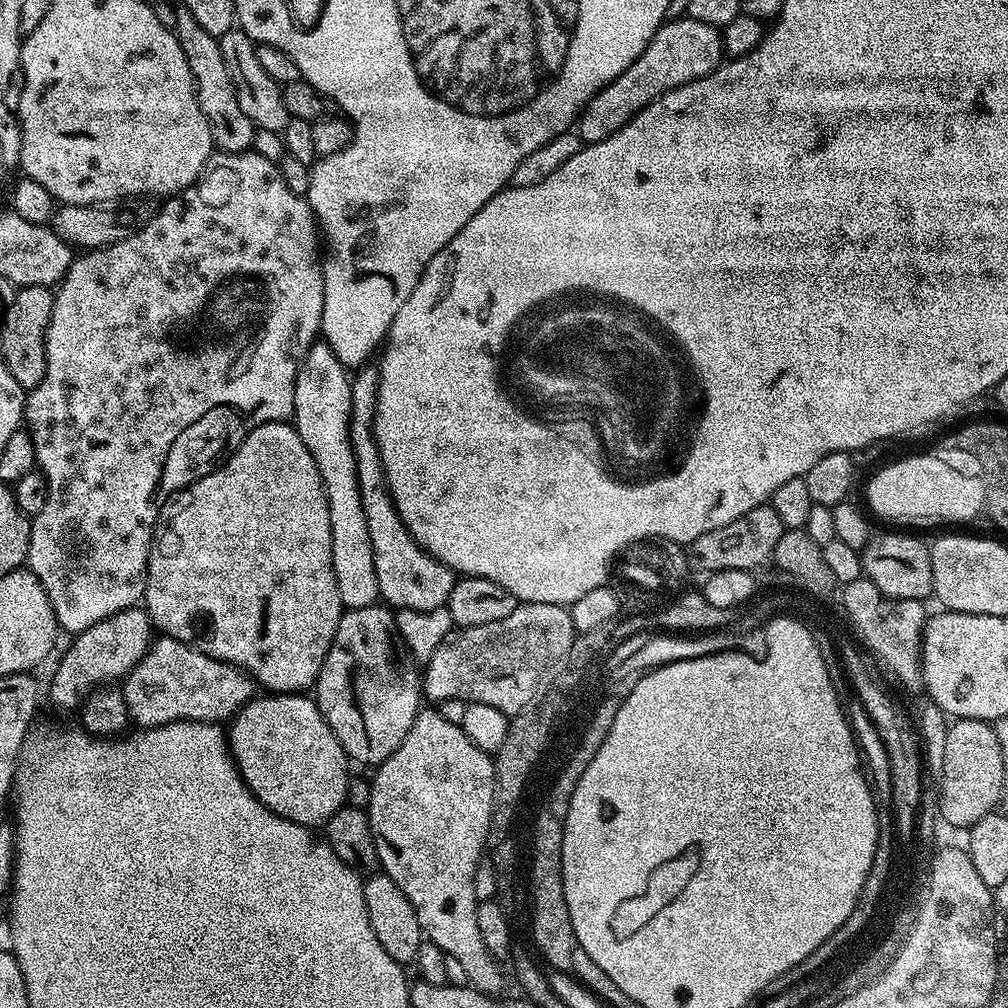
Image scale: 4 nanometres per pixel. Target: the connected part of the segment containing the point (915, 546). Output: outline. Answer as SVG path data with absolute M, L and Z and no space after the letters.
M892 530L885 536L873 535L869 539L867 548L863 549L863 575L884 596L892 600L923 600L927 601L933 595L932 583L934 570L932 569L932 554L927 543L919 540L919 535L903 536L903 531Z

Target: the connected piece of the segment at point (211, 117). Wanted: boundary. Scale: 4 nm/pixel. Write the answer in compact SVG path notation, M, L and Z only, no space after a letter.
M182 2L177 3L174 31L178 46L182 46L182 54L186 54L190 74L196 83L196 97L202 106L202 114L206 114L208 119L213 145L221 152L249 151L257 127L250 122L250 118L246 118L242 106L239 105L236 88L232 85L232 74L224 61L219 39L206 34L206 30L202 30L202 25Z

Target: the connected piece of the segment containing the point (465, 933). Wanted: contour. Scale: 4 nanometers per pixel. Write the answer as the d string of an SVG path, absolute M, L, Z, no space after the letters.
M425 707L416 716L414 726L410 726L410 734L406 734L402 746L398 746L398 750L394 750L394 754L390 754L390 758L386 758L380 763L375 772L376 777L371 777L370 780L372 793L366 811L370 830L374 834L374 846L378 850L383 875L388 876L394 882L398 882L398 890L402 890L402 894L406 894L406 898L410 898L410 906L414 906L414 910L418 914L421 933L429 941L432 941L434 946L440 947L446 956L457 959L463 965L468 984L480 992L499 993L499 988L504 984L504 972L500 969L503 967L501 961L492 956L490 950L486 950L486 942L482 942L482 934L478 930L478 914L476 913L478 901L474 894L474 874L480 864L481 856L486 851L486 845L480 840L480 826L482 824L487 827L491 826L492 809L496 803L496 766L493 757L485 749L479 748L464 733L464 729L459 724L446 722L446 718L442 718L442 714L435 707Z

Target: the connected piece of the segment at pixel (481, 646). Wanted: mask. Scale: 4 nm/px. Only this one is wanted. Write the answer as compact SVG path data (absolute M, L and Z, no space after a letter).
M517 603L514 614L502 618L499 622L486 622L486 626L470 626L469 628L453 627L446 638L442 638L442 646L434 650L434 654L422 668L422 692L432 702L441 700L462 700L468 704L485 704L494 706L494 710L517 709L528 697L536 692L537 684L542 678L550 676L555 664L560 664L574 648L578 633L572 621L571 611L562 604L525 604Z

